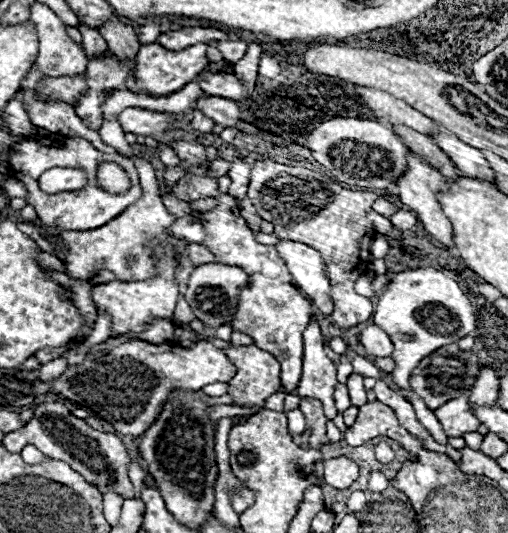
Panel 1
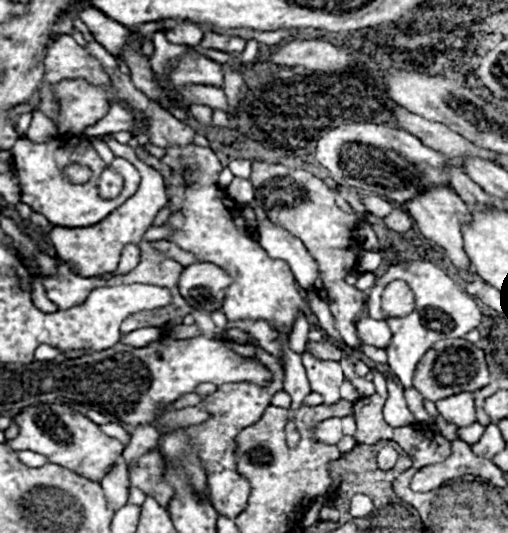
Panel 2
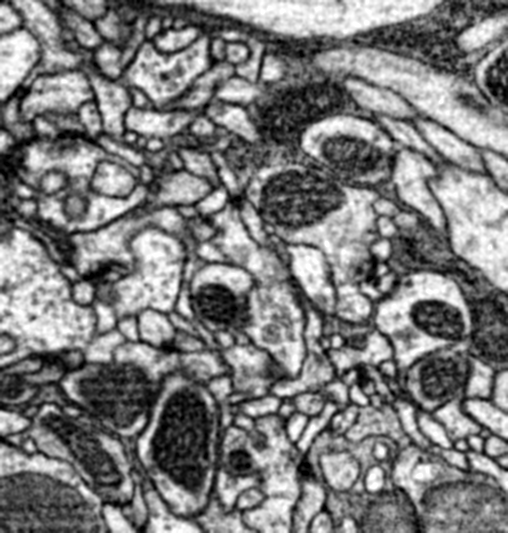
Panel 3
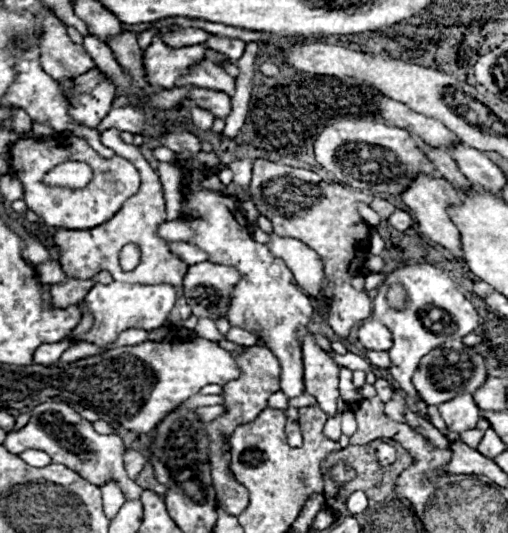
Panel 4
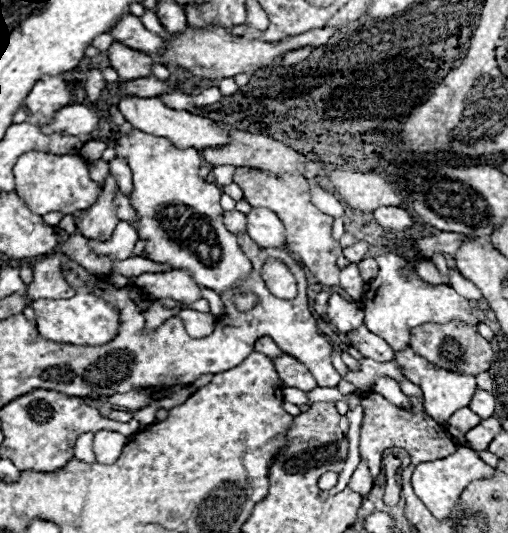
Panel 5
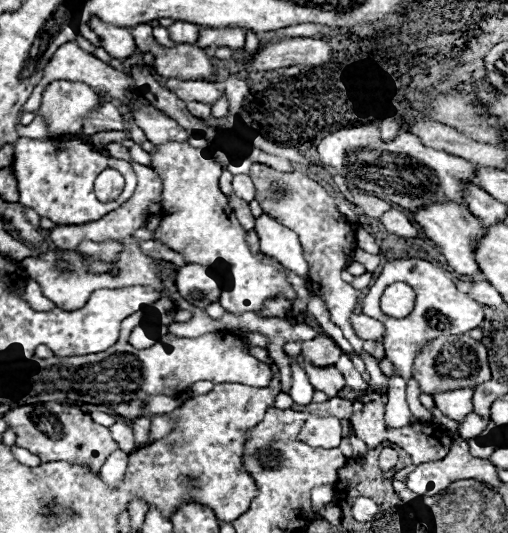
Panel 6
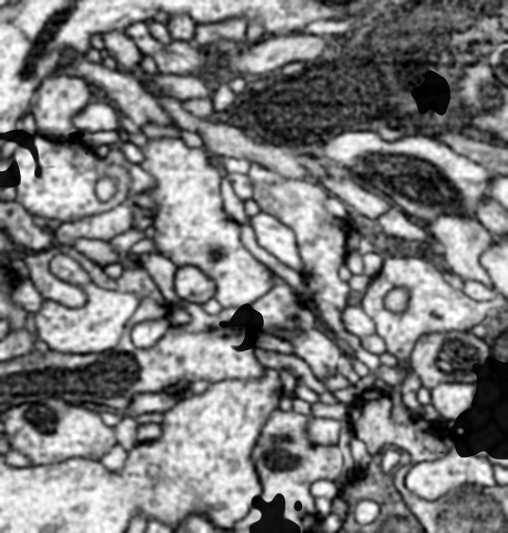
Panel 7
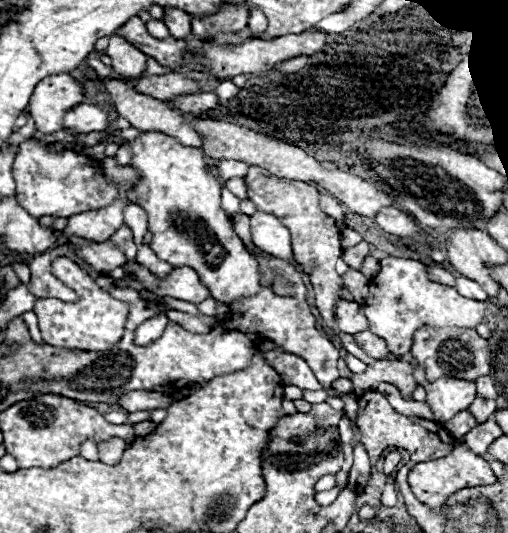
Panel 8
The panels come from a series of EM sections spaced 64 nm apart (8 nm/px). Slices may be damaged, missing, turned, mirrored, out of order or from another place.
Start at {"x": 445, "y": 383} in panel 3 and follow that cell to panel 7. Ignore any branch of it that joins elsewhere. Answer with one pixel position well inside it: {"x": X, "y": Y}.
{"x": 450, "y": 357}

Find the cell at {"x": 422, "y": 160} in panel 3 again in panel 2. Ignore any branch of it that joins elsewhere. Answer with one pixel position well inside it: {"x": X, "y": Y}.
{"x": 438, "y": 211}

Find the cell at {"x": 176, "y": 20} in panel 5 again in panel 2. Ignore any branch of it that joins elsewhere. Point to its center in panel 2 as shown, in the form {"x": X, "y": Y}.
{"x": 188, "y": 34}

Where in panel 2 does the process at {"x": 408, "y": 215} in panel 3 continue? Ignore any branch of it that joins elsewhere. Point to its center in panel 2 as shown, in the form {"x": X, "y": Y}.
{"x": 398, "y": 221}

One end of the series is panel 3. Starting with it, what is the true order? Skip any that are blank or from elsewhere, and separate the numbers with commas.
3, 1, 4, 2, 6, 7, 8, 5

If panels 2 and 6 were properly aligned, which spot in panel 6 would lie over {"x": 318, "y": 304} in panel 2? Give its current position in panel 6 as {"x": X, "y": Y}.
{"x": 318, "y": 304}

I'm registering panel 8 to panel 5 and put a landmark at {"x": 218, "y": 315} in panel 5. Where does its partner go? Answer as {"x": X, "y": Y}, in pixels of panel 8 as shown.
{"x": 218, "y": 315}

